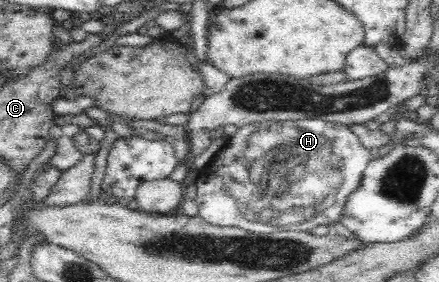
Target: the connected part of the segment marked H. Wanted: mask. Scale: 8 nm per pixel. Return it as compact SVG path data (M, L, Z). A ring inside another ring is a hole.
M297 119L296 121L276 121L268 120L246 124L237 128L235 135L228 138L226 144L215 154L208 165L203 168L204 173L201 176L221 176L221 182L201 182L199 180L199 192L196 196L196 205L198 206L198 215L215 226L220 227L239 227L250 233L269 234L275 231L293 231L303 232L311 231L315 226L325 226L325 224L335 224L339 222L340 216L343 214L345 203L348 196L359 188L361 178L363 178L365 167L369 161L373 159L369 153L369 149L360 145L359 137L355 136L345 125L339 123L324 122L321 119Z

